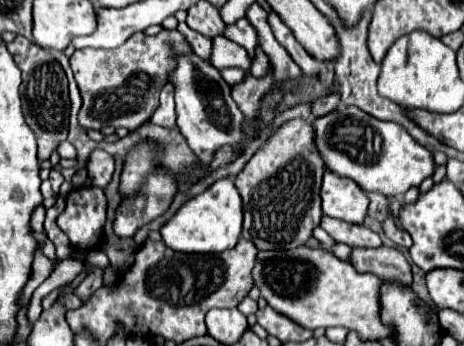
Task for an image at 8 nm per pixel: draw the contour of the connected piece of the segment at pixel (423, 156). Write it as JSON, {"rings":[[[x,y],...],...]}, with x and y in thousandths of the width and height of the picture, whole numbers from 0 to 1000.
{"rings":[[[737,303],[694,338],[677,338],[672,373],[677,373],[681,431],[694,448],[703,488],[711,488],[716,500],[724,500],[733,512],[763,517],[784,552],[810,552],[819,564],[849,564],[849,569],[871,564],[884,540],[905,535],[918,512],[927,512],[935,500],[940,477],[935,477],[931,442],[918,425],[909,425],[905,413],[897,413],[862,355],[819,350],[763,303]]]}

